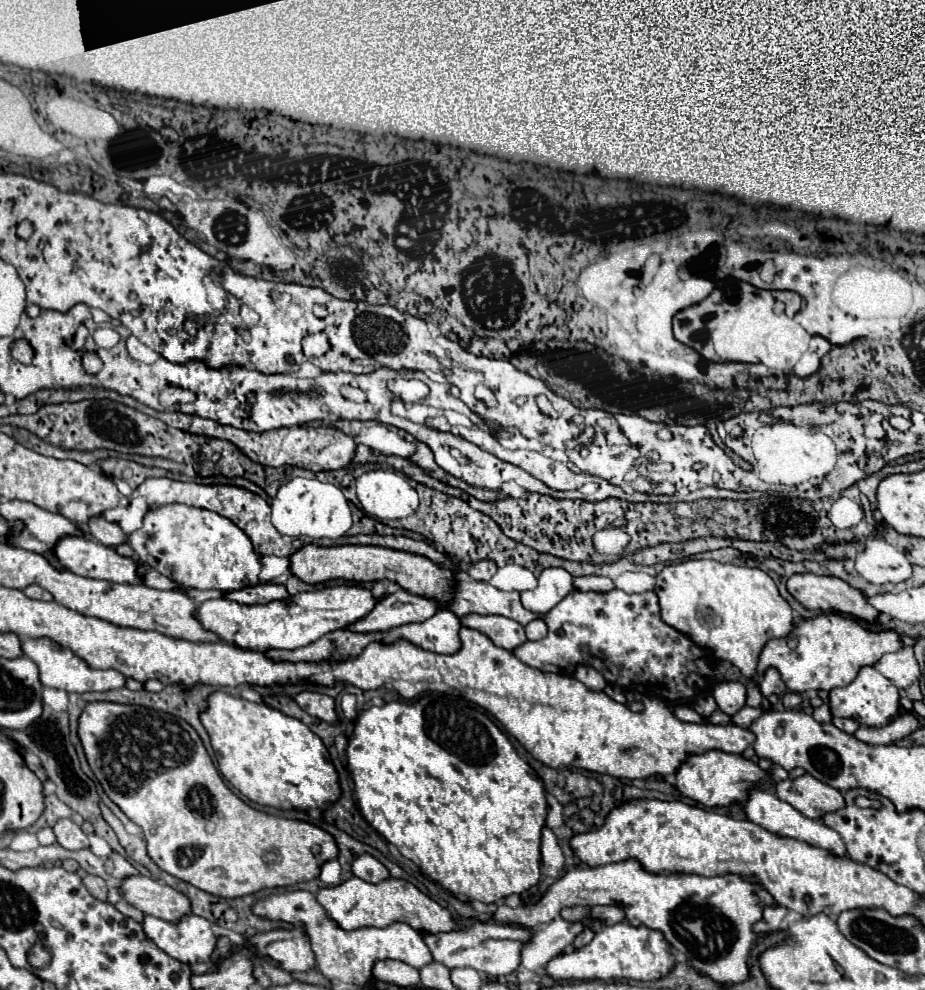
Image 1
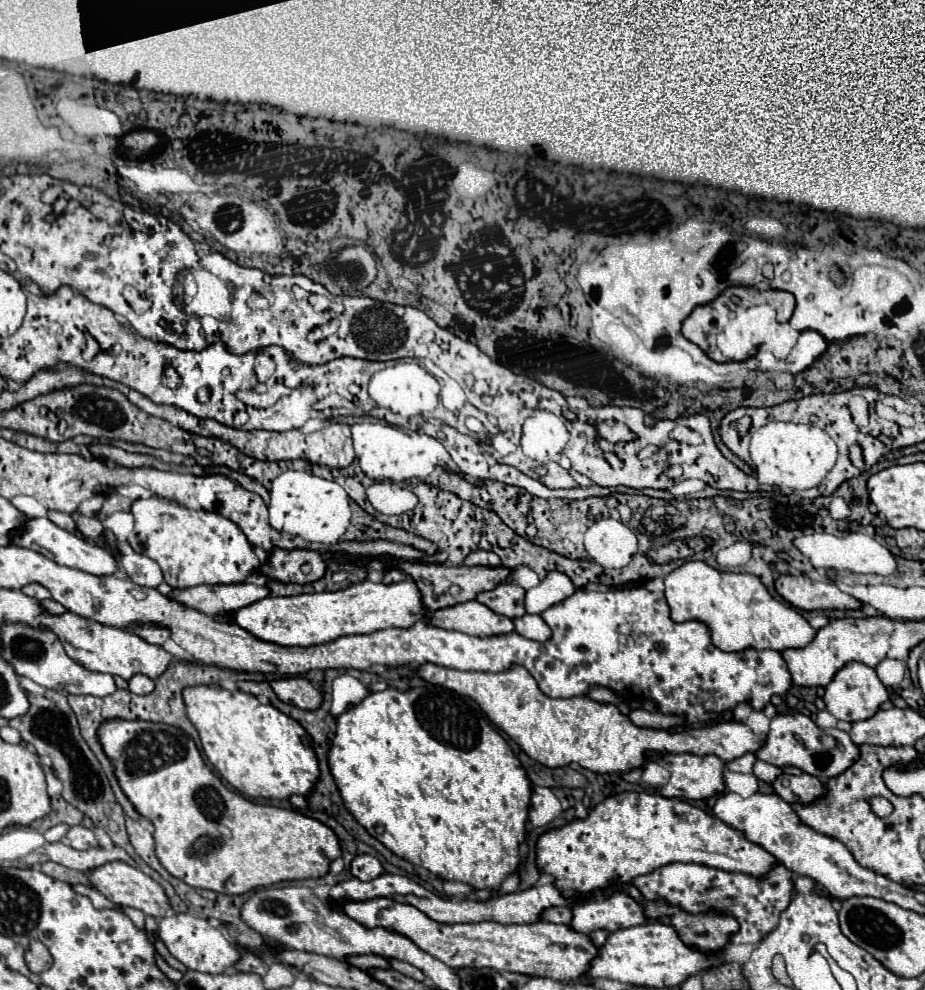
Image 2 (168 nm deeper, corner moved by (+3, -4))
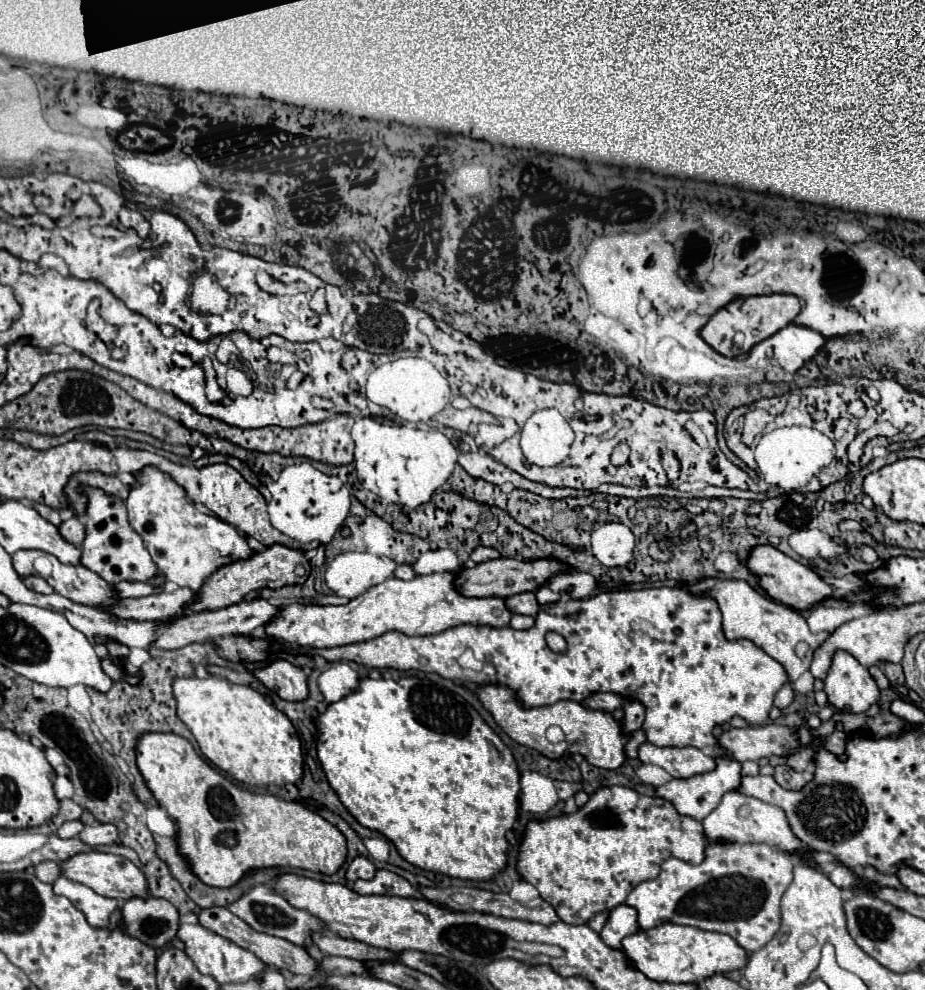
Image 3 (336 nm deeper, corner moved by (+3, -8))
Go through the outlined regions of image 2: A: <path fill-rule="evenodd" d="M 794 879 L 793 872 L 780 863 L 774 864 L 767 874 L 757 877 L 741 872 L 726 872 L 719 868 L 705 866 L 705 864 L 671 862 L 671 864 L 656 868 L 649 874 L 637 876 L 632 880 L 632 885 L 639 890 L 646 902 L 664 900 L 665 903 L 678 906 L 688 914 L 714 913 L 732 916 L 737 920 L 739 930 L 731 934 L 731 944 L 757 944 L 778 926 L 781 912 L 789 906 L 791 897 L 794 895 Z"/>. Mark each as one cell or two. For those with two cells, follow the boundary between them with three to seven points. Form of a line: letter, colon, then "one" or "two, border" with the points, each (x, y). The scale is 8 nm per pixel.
A: one

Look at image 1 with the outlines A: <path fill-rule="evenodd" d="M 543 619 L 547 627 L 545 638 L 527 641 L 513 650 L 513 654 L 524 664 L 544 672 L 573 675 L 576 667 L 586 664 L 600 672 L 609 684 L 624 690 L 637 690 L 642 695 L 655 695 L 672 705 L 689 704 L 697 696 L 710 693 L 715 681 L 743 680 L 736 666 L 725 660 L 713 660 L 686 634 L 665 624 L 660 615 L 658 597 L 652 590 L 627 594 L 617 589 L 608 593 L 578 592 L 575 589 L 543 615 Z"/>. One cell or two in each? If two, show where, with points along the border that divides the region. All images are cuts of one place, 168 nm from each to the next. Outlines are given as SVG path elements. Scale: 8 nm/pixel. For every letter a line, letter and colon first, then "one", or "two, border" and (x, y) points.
A: one

